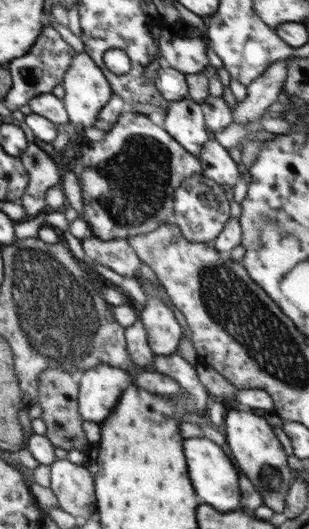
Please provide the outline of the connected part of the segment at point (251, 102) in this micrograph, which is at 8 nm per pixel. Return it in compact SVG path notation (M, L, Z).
M288 59L272 63L257 79L246 88L246 96L236 104L232 113L234 123L248 125L260 119L267 107L279 99L287 79Z

